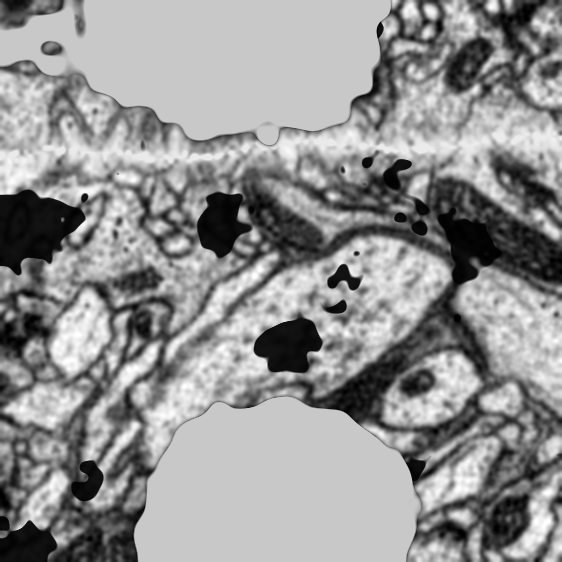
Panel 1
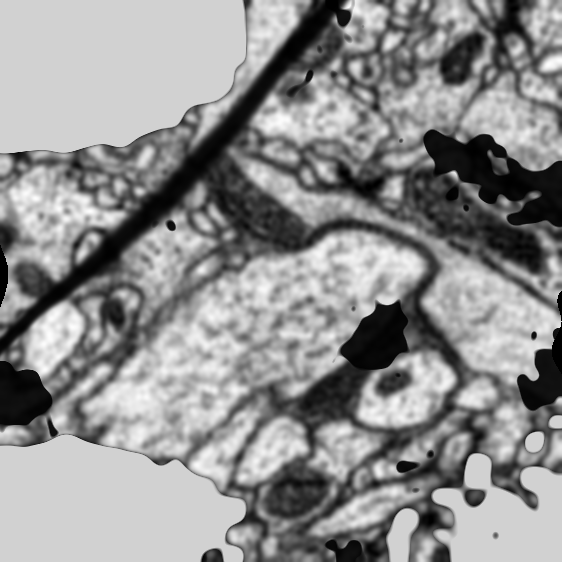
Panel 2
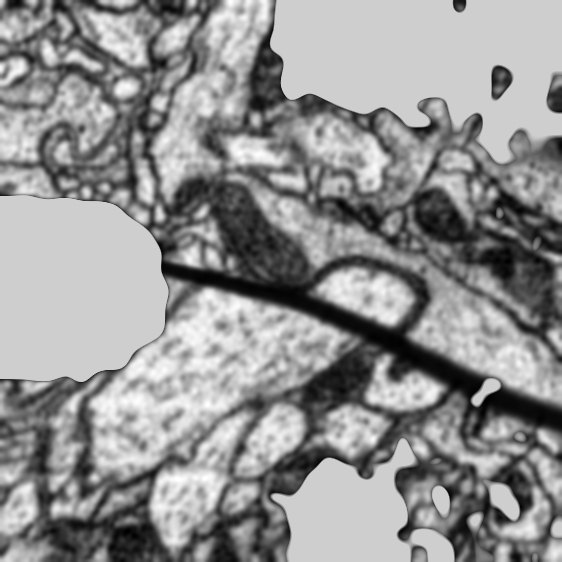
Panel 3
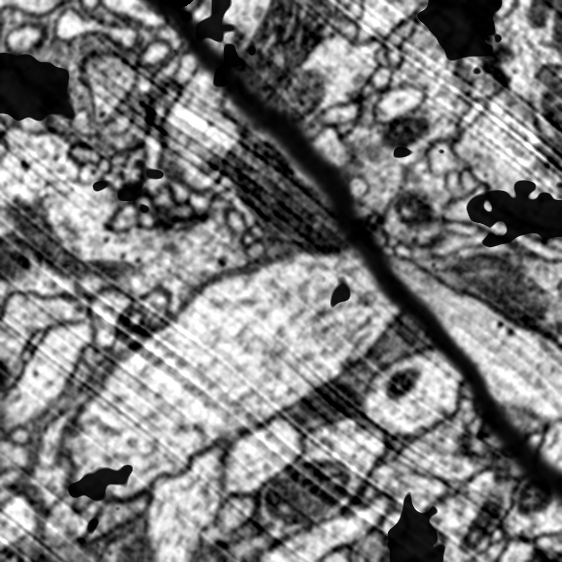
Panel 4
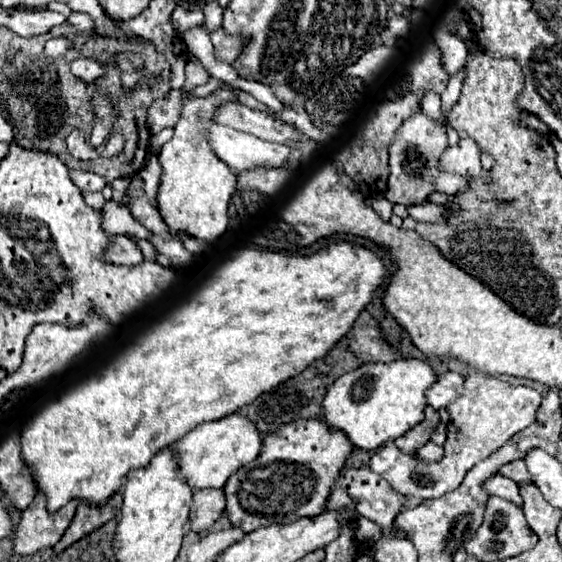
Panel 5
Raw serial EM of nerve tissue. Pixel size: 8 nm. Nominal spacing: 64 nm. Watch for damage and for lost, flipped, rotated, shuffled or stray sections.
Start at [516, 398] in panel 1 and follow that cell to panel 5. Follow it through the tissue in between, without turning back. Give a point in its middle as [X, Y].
[448, 386]

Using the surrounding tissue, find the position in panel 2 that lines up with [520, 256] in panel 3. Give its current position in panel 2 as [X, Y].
[518, 237]

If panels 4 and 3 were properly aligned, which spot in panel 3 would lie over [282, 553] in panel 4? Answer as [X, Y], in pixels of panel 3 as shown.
[280, 544]

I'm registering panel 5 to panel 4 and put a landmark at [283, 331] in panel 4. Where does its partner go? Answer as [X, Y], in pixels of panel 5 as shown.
[236, 321]

